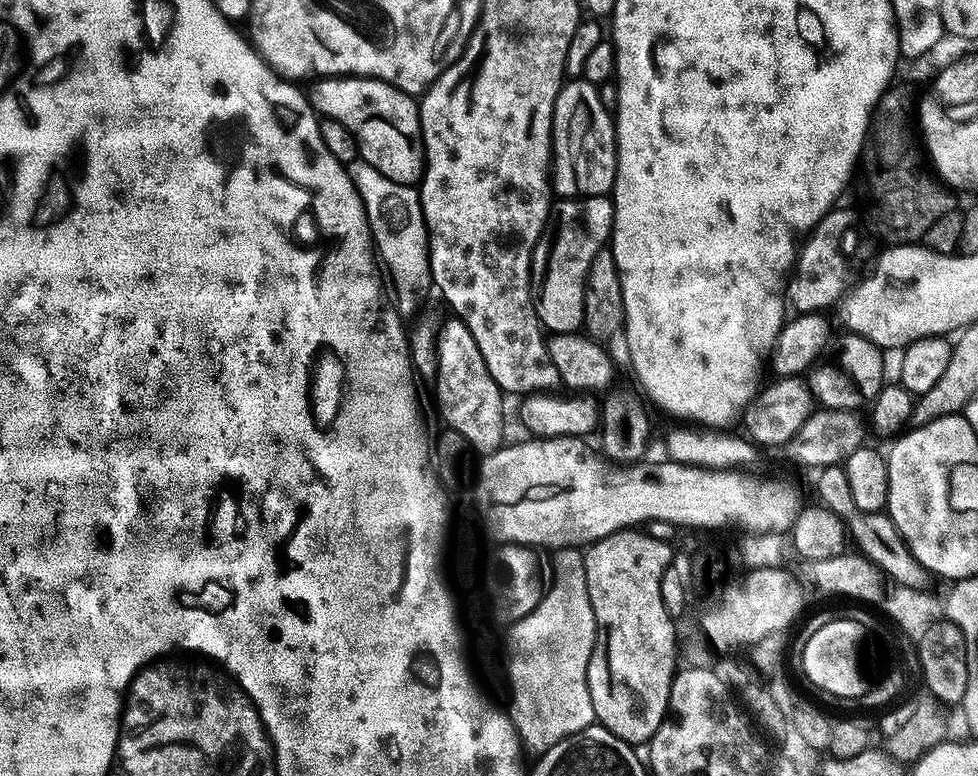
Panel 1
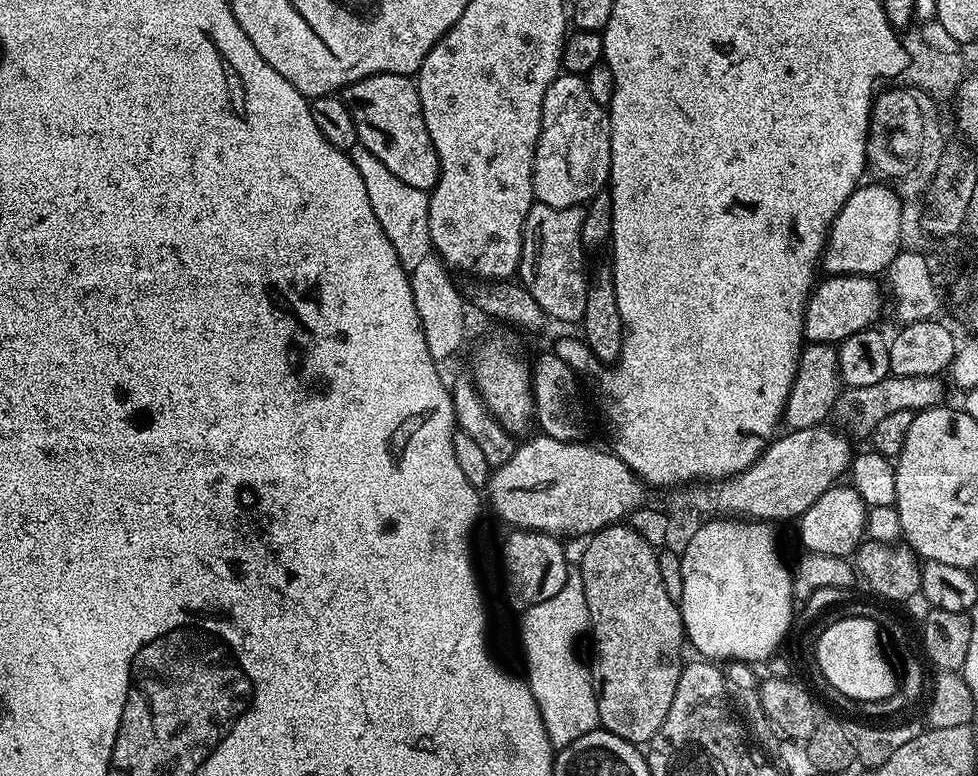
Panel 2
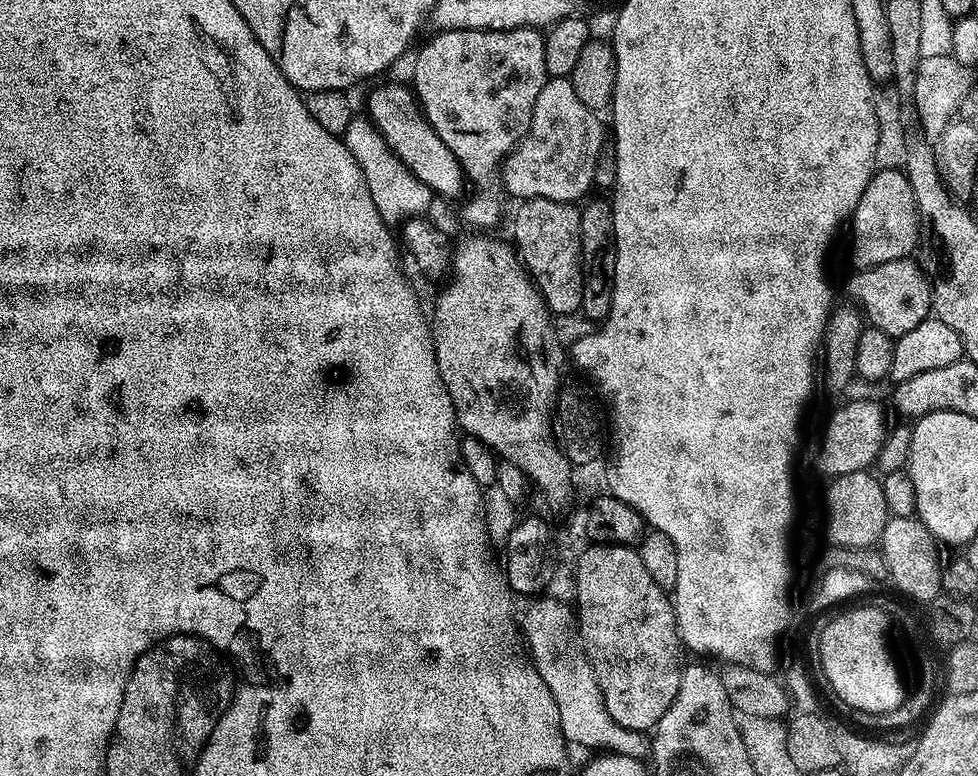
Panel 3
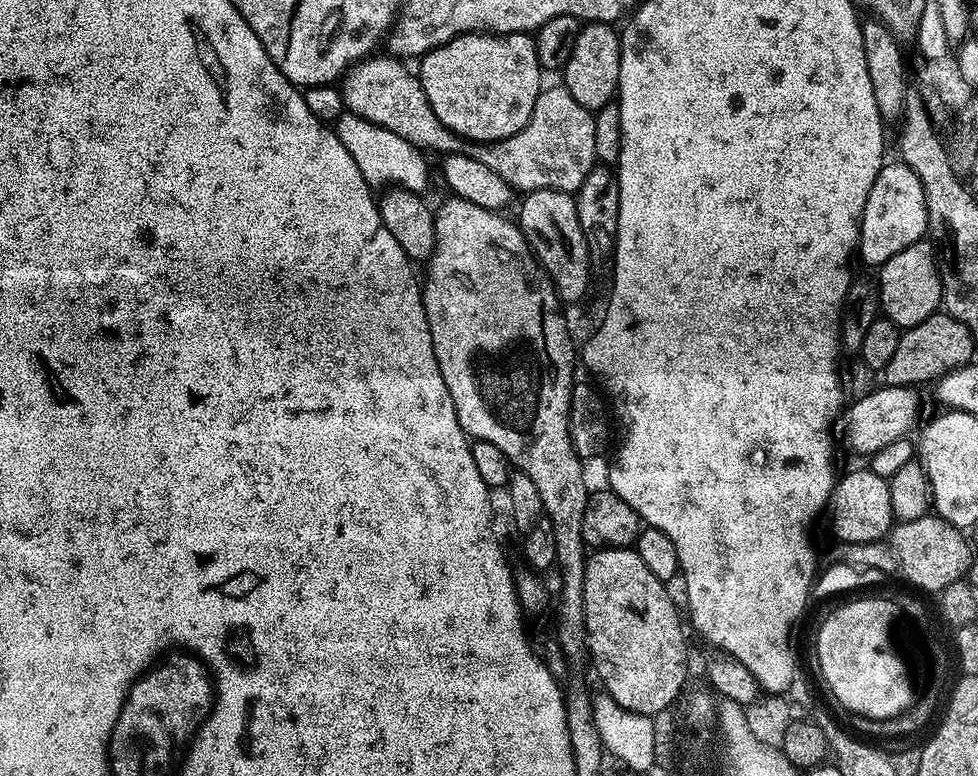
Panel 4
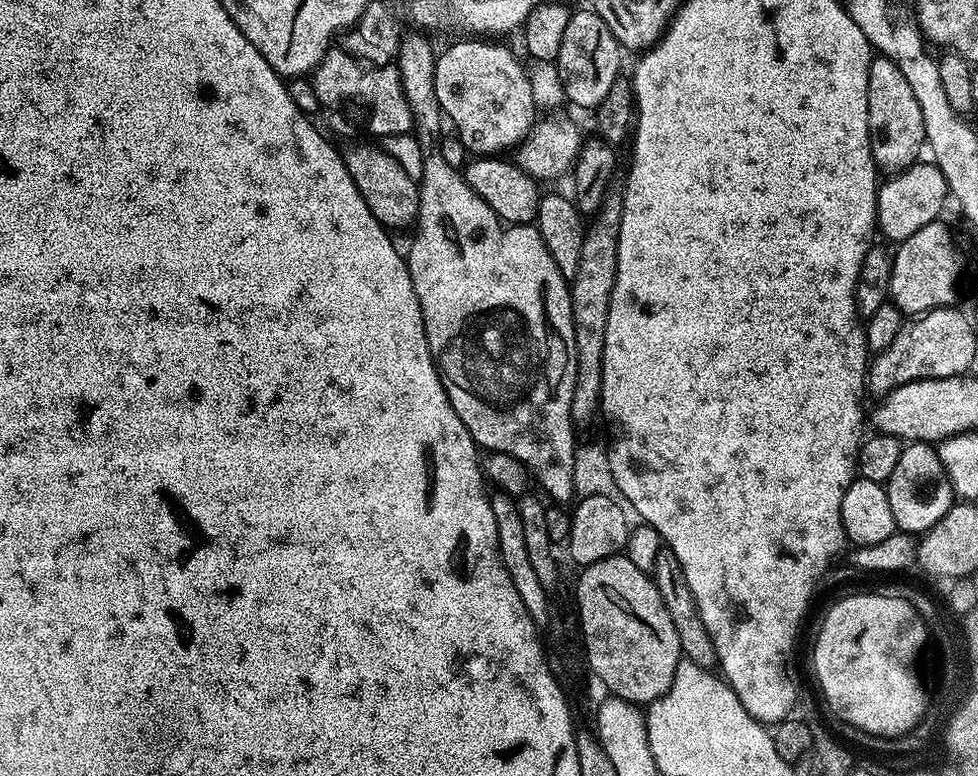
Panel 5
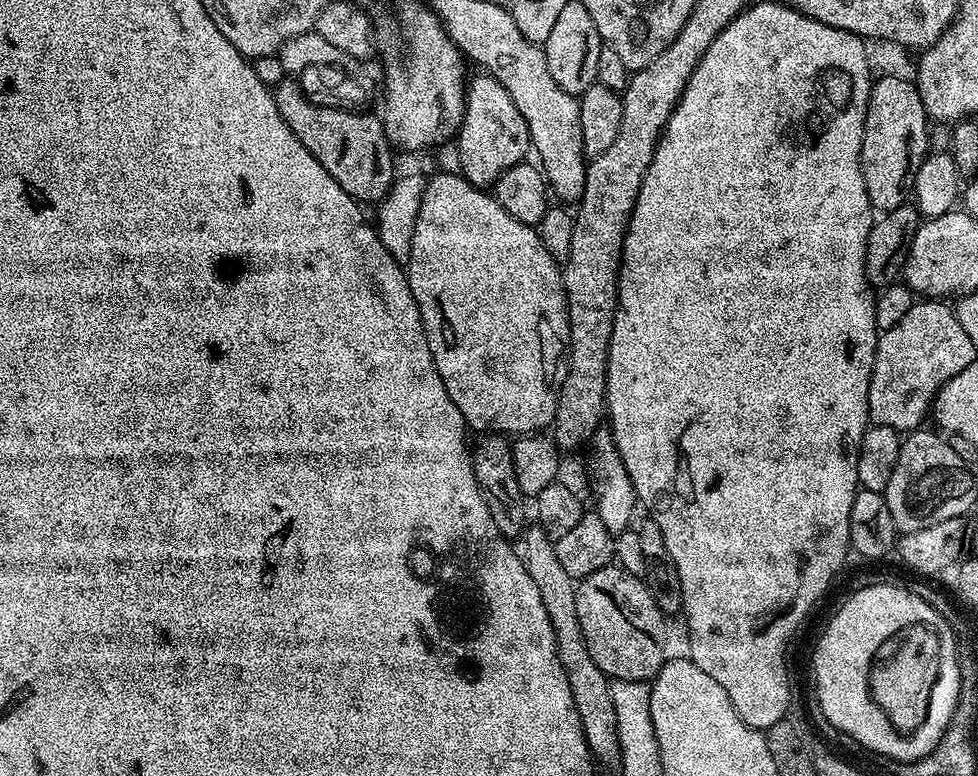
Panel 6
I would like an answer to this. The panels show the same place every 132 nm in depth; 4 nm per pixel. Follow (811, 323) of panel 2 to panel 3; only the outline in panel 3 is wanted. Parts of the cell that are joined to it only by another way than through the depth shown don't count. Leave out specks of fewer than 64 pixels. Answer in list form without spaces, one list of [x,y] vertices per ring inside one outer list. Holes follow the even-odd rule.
[[[905,258],[882,262],[873,268],[853,271],[853,276],[848,280],[847,299],[860,309],[871,327],[882,330],[893,338],[910,334],[910,330],[929,319],[932,312],[932,281],[923,267],[914,261],[915,259]]]

